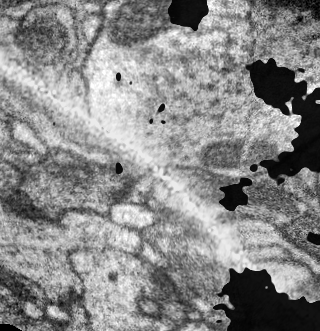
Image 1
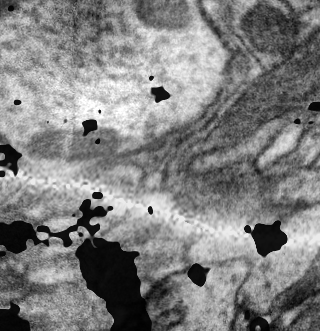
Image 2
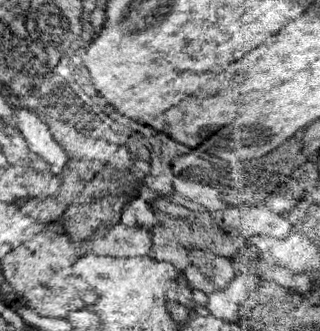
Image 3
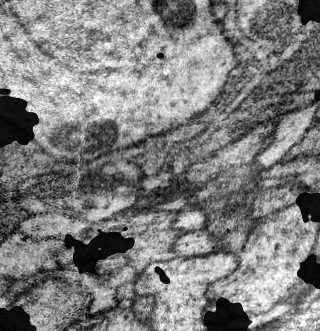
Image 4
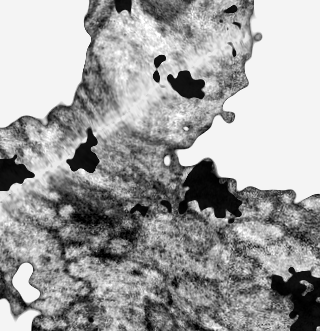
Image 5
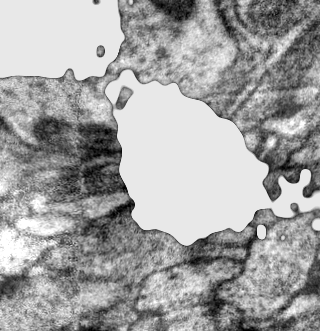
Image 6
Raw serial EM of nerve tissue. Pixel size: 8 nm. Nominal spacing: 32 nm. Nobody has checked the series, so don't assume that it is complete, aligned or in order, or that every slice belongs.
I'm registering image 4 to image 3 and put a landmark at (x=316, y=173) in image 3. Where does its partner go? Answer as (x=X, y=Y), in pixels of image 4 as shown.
(x=1, y=175)

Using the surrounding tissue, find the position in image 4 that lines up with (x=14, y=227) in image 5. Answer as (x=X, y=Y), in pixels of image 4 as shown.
(x=290, y=215)

